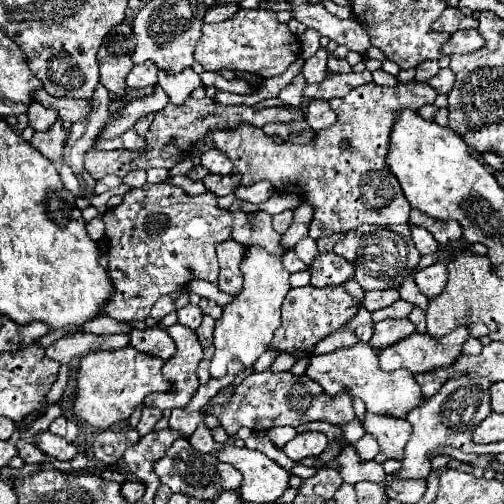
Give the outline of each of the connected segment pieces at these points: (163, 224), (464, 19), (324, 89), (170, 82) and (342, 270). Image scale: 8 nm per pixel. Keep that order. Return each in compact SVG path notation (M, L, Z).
M168 181L140 189L130 189L122 203L102 215L108 243L108 275L114 291L104 311L116 321L144 321L152 305L162 295L170 295L194 277L218 283L216 245L226 241L232 231L232 215L216 207L214 193L198 197L186 195Z
M446 7L446 11L432 25L436 33L456 33L460 29L476 29L476 27L478 27L478 21L470 15L464 15L456 7Z
M364 71L364 73L346 73L346 75L330 75L326 77L322 83L318 85L308 85L304 89L304 97L308 99L332 99L332 97L342 97L346 93L350 93L354 87L370 83L372 81L372 73Z
M190 67L176 75L170 75L170 73L164 73L164 69L158 69L158 83L168 93L174 105L180 105L182 101L186 101L186 97L190 97L190 93L202 85L200 77Z
M322 253L318 255L310 267L312 275L312 285L314 287L328 287L328 285L342 285L346 279L354 277L354 269L344 257L336 253Z

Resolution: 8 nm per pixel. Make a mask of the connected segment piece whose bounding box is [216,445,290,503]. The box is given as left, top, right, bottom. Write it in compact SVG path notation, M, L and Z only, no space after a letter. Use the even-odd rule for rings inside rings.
M224 445L216 453L216 459L230 463L242 473L238 493L244 501L270 503L276 501L288 489L290 479L288 471L260 451L252 451L246 447L240 449L236 445Z

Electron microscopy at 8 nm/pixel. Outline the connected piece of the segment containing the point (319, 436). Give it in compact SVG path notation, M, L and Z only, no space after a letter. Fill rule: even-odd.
M304 431L298 433L292 441L286 443L284 453L292 459L292 461L300 461L306 457L318 457L328 445L328 439L324 433L320 431Z

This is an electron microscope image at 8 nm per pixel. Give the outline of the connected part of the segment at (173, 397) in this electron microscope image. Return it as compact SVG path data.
M180 323L170 325L168 335L176 343L176 353L164 363L164 377L172 383L168 393L152 393L146 397L144 405L158 409L184 407L198 389L198 361L202 359L202 347L196 333Z

